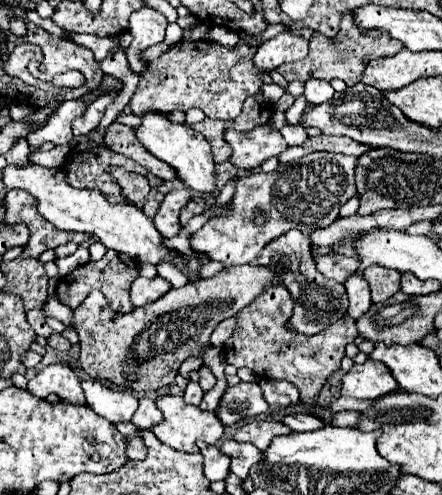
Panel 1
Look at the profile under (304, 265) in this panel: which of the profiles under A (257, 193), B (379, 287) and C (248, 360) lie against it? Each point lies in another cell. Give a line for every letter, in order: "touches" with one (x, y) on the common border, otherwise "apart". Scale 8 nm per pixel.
A: touches (282, 235)
B: apart
C: touches (291, 316)

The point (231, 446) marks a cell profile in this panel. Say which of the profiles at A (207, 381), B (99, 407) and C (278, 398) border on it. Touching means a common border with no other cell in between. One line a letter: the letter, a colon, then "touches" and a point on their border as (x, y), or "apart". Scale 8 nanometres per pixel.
A: apart
B: apart
C: apart

